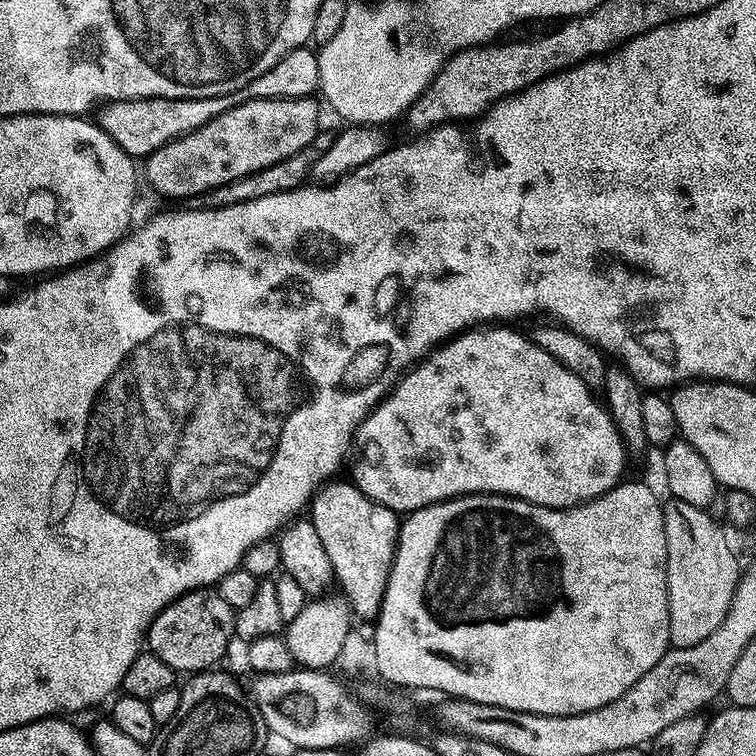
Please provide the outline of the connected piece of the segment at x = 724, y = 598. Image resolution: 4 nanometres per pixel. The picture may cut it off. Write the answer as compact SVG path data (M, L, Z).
M669 499L664 504L664 529L666 530L666 582L668 583L668 642L673 648L689 648L702 638L710 638L722 618L730 610L730 602L736 593L740 581L742 565L733 557L726 543L726 534L722 524L712 517L711 511L690 506L690 502Z

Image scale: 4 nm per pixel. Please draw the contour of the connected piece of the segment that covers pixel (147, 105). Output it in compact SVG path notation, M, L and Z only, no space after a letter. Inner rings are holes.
M305 46L290 50L266 74L254 78L246 86L234 90L230 96L215 96L214 98L150 98L149 100L110 100L99 105L100 113L94 116L100 129L126 154L133 158L146 158L154 150L164 144L185 136L188 132L206 126L218 114L230 110L247 100L299 100L313 95L320 87L320 71L318 70L318 55L311 47Z

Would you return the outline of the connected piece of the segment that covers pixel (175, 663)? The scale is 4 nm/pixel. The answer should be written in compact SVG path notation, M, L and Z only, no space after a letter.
M195 588L170 602L148 627L147 651L153 652L178 674L212 670L234 644L237 609L230 607L212 588Z

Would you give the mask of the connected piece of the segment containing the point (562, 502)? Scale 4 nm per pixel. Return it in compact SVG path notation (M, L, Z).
M477 326L462 332L441 344L400 377L392 391L372 409L372 413L356 430L354 444L357 449L360 447L360 457L356 460L354 483L362 490L362 494L397 514L407 514L431 504L439 504L441 500L455 500L457 496L473 494L514 496L518 500L529 500L531 504L547 508L573 508L606 494L613 486L621 483L626 451L607 407L592 397L595 396L593 389L586 387L578 374L570 374L570 370L566 370L566 366L542 350L542 346L512 328L515 327Z

